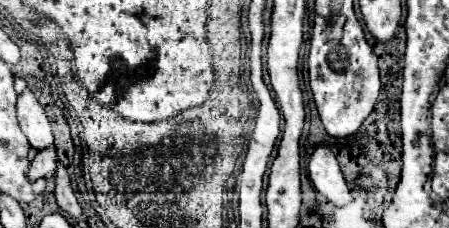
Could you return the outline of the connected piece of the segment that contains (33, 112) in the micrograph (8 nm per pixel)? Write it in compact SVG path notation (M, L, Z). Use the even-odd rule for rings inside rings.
M26 89L20 97L18 97L18 121L20 127L30 143L32 149L42 151L48 145L54 143L54 135L50 129L50 121L42 109L42 105L38 103L38 99L30 93L30 89Z

